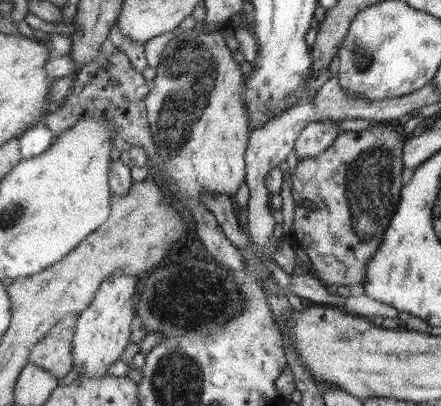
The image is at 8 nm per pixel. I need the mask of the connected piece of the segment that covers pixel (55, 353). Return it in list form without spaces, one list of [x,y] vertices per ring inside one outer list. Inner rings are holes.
[[[68,314],[62,318],[43,340],[32,348],[29,363],[46,370],[59,380],[72,371],[72,340],[77,321],[77,314]]]

